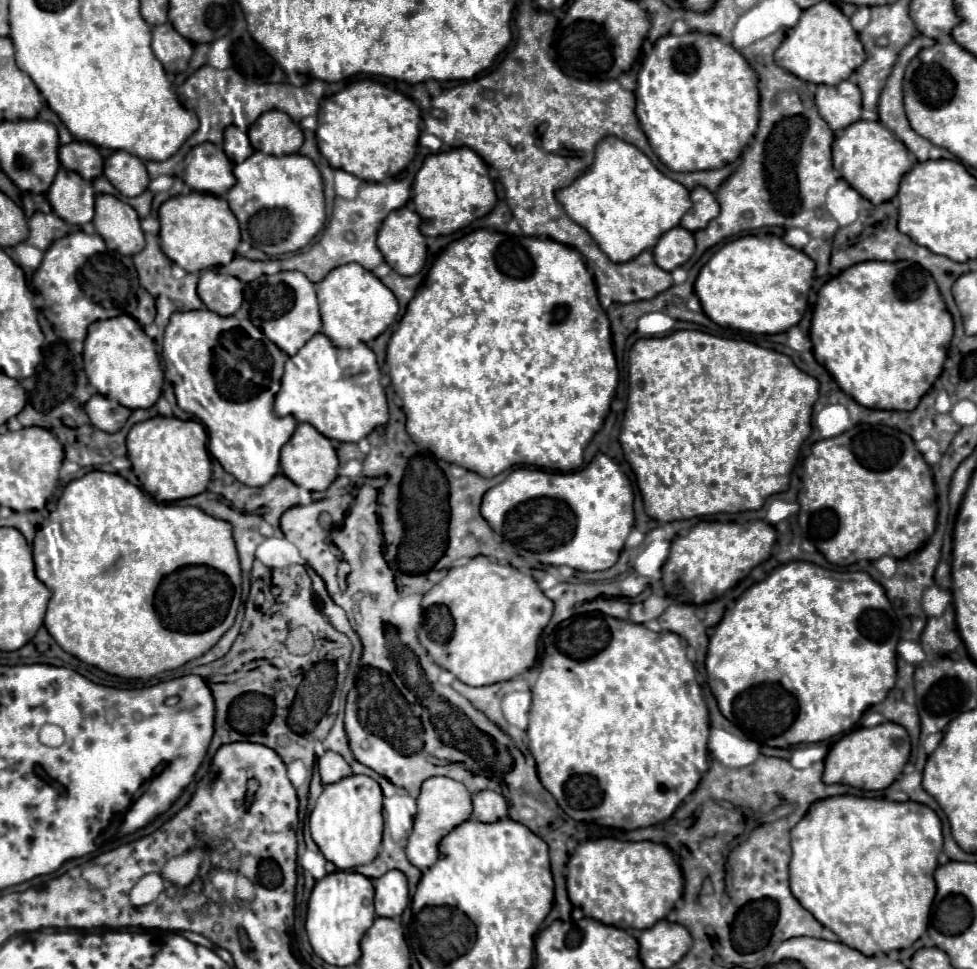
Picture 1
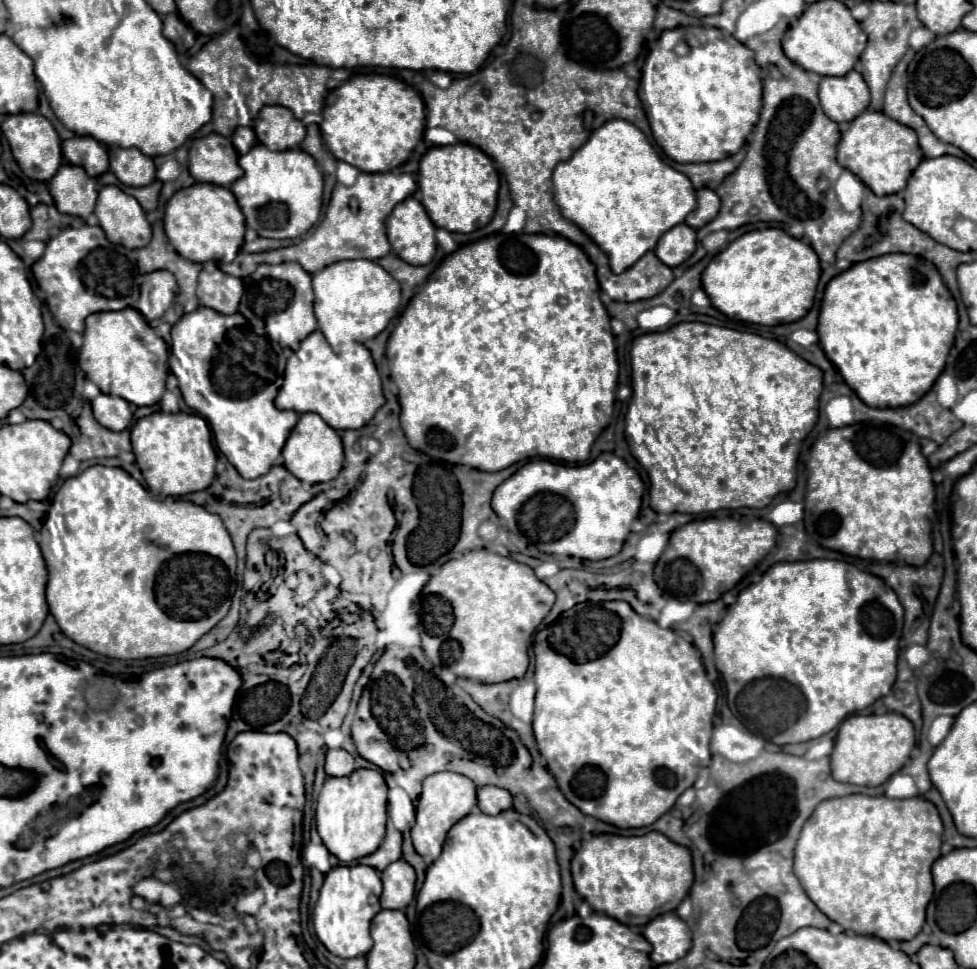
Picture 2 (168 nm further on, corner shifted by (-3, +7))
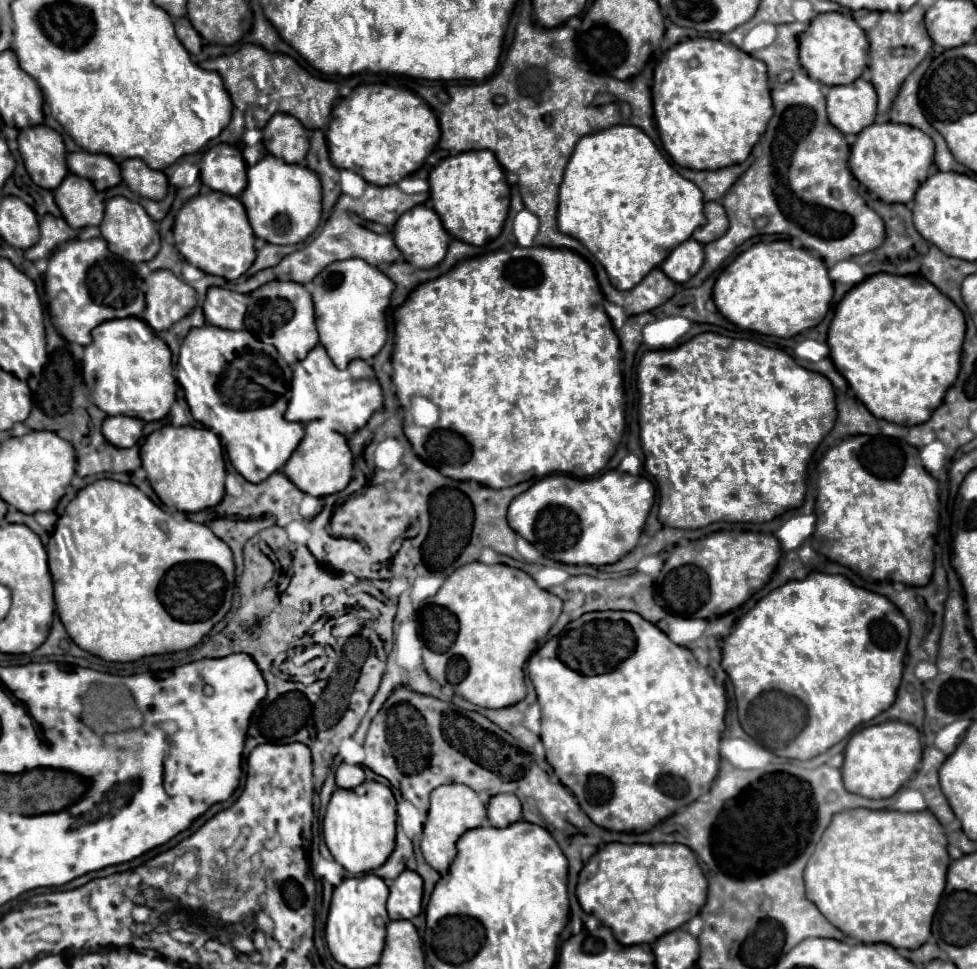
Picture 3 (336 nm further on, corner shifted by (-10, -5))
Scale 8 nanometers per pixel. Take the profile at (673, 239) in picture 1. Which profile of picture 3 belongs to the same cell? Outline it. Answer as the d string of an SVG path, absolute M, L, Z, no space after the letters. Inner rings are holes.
M689 238L683 244L679 244L661 264L661 270L673 280L673 282L687 282L691 276L699 272L703 264L703 244Z

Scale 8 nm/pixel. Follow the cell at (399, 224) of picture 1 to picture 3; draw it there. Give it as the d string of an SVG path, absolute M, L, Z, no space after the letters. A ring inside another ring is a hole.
M415 206L397 220L393 238L403 258L417 268L433 268L445 258L449 232L433 208Z

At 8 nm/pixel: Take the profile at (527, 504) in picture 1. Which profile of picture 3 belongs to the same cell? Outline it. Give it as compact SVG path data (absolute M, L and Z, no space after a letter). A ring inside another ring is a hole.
M609 470L589 480L551 474L537 480L511 502L507 520L515 532L551 560L603 566L617 562L637 546L655 492L649 478L631 476L619 470Z

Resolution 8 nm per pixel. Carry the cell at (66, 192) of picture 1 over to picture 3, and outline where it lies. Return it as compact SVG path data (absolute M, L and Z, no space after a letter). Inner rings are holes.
M69 174L55 190L55 204L71 228L99 226L103 220L103 196L89 180Z

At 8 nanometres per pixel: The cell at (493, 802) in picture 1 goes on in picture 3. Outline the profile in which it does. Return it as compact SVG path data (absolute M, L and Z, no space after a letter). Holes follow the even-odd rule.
M497 794L487 804L487 816L491 826L507 828L509 824L519 822L523 818L521 802L515 794Z

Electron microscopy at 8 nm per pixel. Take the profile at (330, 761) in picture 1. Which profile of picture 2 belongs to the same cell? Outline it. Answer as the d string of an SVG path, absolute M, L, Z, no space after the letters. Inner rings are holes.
M338 748L338 750L328 750L326 752L326 774L332 777L343 777L352 774L356 768L354 768L354 758Z

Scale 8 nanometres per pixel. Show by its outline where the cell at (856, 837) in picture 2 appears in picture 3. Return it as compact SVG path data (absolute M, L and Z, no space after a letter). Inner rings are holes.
M845 810L833 816L829 828L809 858L805 868L807 898L845 936L857 938L865 944L883 942L893 948L919 948L931 934L933 914L945 889L950 862L945 830L927 810Z

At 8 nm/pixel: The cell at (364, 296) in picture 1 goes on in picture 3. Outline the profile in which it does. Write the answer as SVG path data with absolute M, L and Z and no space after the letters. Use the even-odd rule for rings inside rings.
M349 258L323 268L305 288L313 298L319 342L337 368L347 368L355 358L369 360L383 348L387 340L385 312L395 284L381 270L361 258Z

